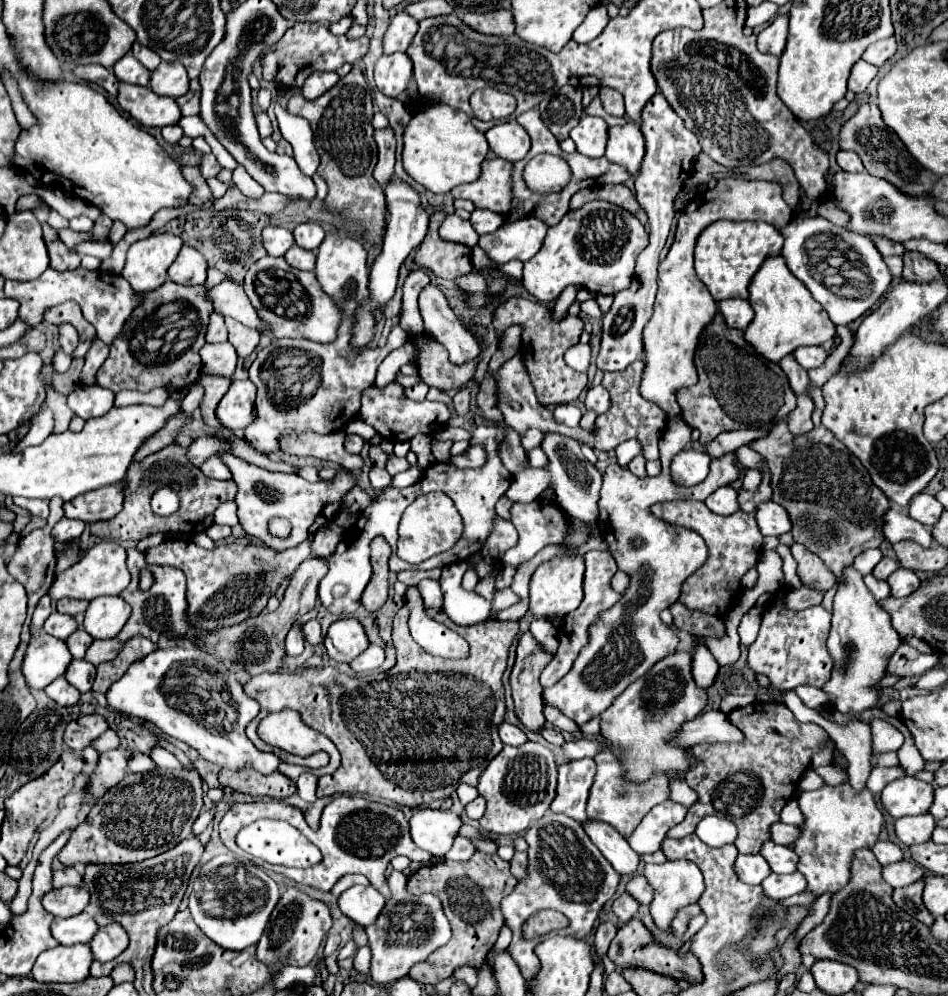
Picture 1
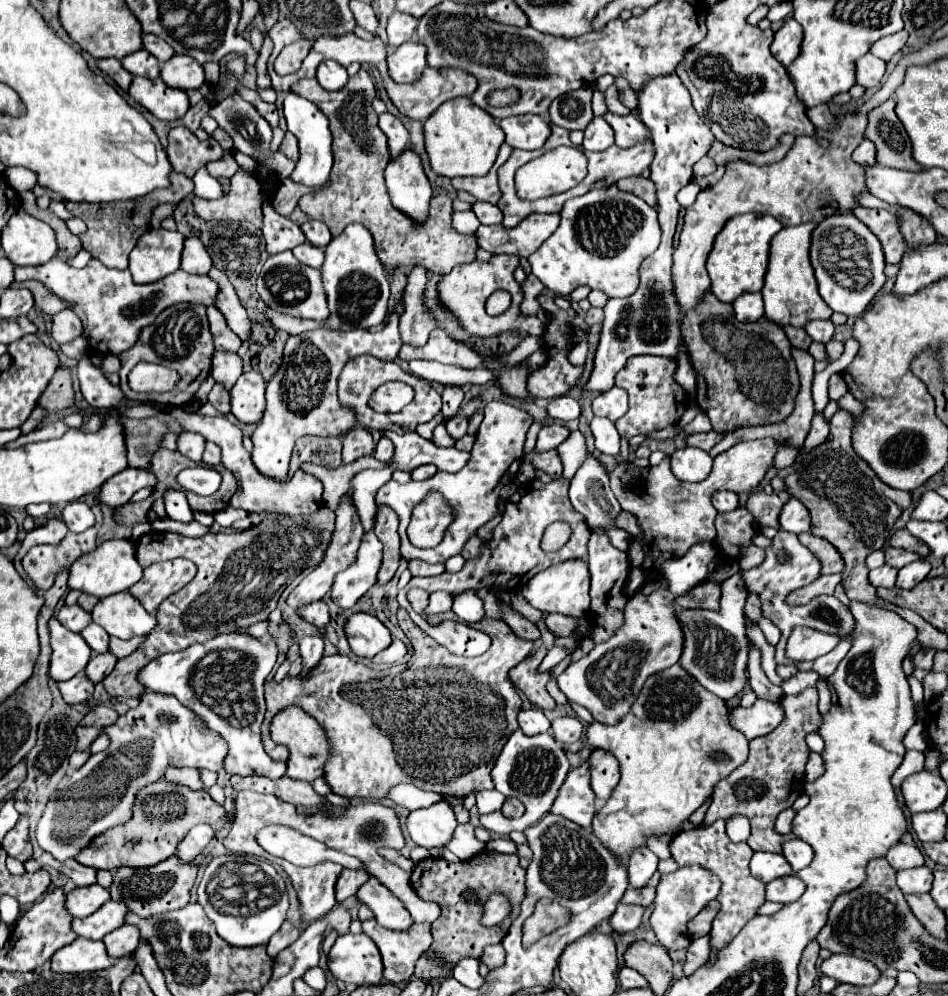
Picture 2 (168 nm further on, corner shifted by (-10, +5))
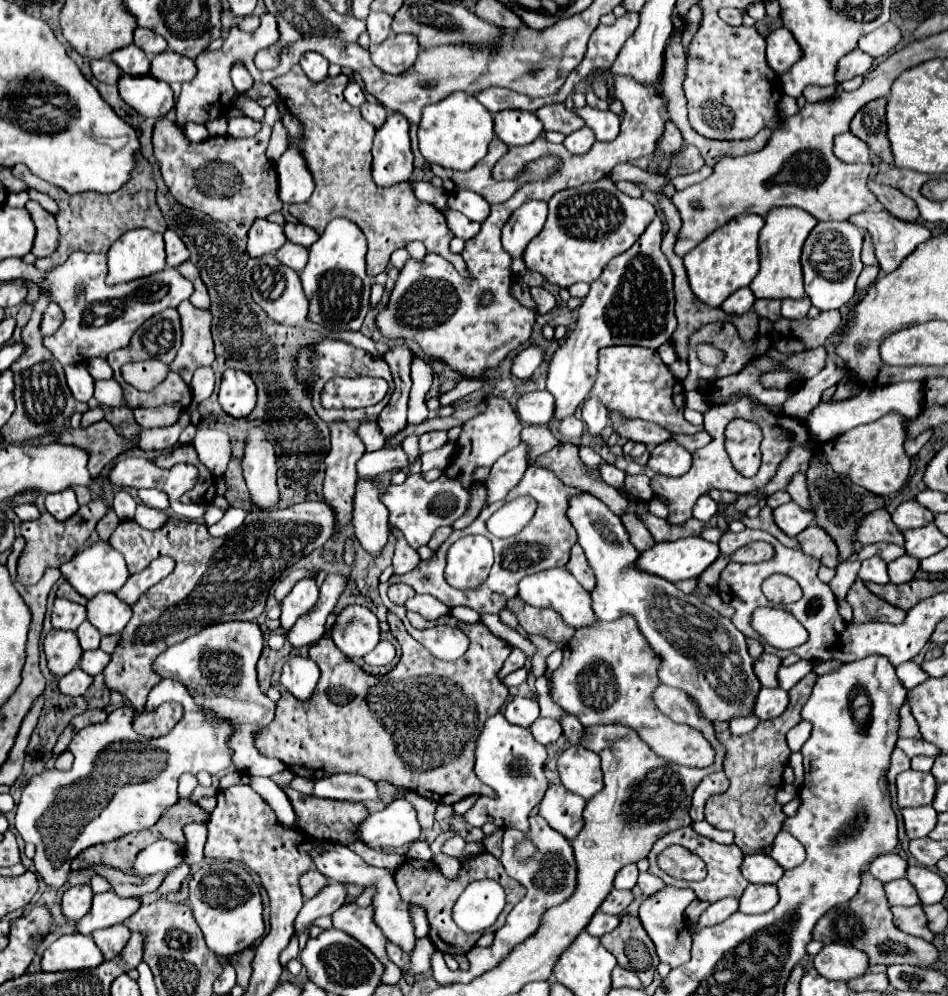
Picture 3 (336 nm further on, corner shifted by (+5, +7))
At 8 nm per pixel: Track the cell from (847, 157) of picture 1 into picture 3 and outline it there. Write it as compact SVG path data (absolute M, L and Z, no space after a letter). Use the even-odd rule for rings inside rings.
M852 133L838 135L834 139L834 155L844 163L868 163L870 149L864 141L854 137Z

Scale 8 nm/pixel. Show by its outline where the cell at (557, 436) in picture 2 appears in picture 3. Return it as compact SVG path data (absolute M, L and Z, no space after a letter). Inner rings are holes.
M566 417L566 419L560 421L560 425L558 425L556 431L558 431L560 437L566 439L566 441L576 439L576 437L582 435L582 421L576 419L576 417Z

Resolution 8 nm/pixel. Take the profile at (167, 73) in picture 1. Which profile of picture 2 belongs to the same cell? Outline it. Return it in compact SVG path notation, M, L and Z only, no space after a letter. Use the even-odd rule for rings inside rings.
M173 55L161 65L161 79L165 81L165 85L187 91L199 89L205 83L205 73L195 59L187 55Z

